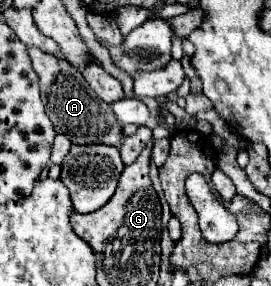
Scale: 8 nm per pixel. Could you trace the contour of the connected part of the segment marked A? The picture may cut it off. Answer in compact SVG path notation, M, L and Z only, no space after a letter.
M28 48L32 68L40 78L40 96L46 106L46 114L54 124L58 134L66 134L72 144L110 144L118 146L122 142L122 126L108 104L104 104L96 92L88 86L82 72L62 58L56 58L40 48Z

